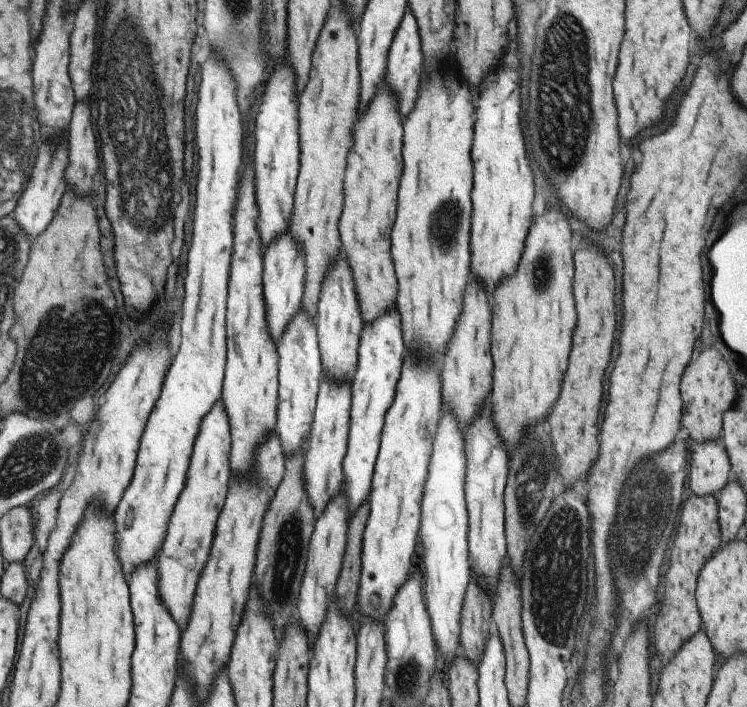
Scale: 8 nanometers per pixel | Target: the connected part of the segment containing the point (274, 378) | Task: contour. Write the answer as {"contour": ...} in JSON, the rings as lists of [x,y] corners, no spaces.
{"contour":[[[251,166],[241,176],[239,192],[233,214],[233,254],[231,254],[231,274],[229,274],[229,292],[227,292],[227,312],[225,312],[225,330],[227,330],[227,364],[225,364],[225,376],[223,376],[223,392],[221,402],[223,410],[229,420],[231,428],[231,450],[229,450],[229,466],[231,476],[245,474],[251,468],[253,462],[253,450],[259,448],[267,438],[267,434],[274,432],[277,412],[277,387],[278,387],[278,358],[276,346],[270,339],[266,329],[266,310],[263,302],[261,254],[262,246],[259,246],[259,236],[255,230],[255,198],[253,198],[253,180],[251,180]]]}

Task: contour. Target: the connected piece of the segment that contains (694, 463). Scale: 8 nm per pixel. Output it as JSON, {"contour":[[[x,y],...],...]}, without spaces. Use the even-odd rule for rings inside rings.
{"contour":[[[719,440],[695,443],[692,452],[687,452],[689,490],[699,497],[705,495],[717,496],[717,493],[731,478],[730,462]]]}

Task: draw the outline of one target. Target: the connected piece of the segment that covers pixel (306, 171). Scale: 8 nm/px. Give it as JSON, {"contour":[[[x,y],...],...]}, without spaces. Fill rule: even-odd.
{"contour":[[[329,8],[327,20],[317,37],[310,60],[309,76],[299,95],[299,158],[288,232],[302,247],[304,283],[302,310],[313,319],[324,273],[331,258],[342,248],[338,218],[342,211],[343,180],[347,152],[352,150],[352,127],[358,107],[358,44],[349,26],[349,16],[341,8]]]}

